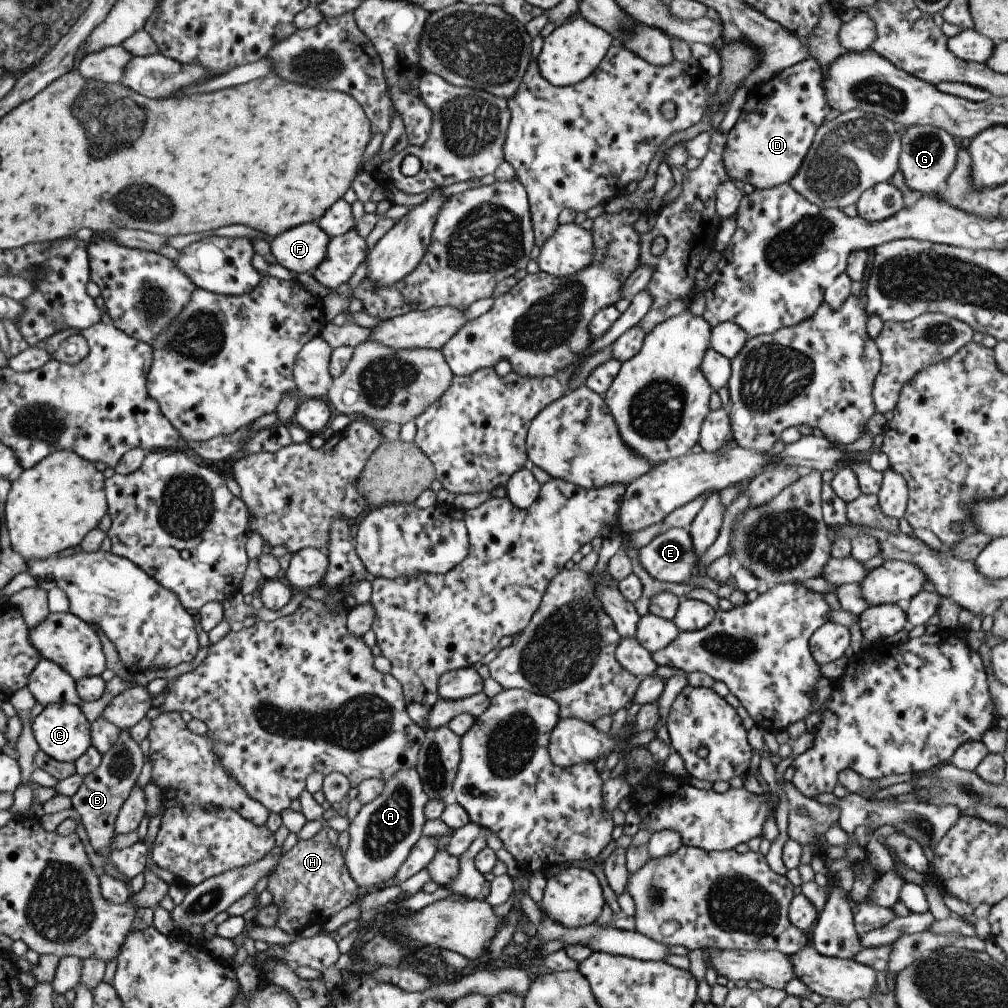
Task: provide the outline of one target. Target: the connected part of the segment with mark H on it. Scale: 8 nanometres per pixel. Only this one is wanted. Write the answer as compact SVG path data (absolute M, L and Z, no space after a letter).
M323 824L321 829L311 838L297 841L295 845L279 856L274 871L269 876L266 888L272 896L272 903L277 907L278 915L274 925L283 930L285 934L299 934L301 930L311 924L319 924L321 927L325 920L332 914L343 910L356 898L356 884L349 876L340 848L337 846L338 832Z

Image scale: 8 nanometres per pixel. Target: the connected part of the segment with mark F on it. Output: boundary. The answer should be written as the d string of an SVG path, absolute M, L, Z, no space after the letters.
M316 223L294 226L269 242L271 258L296 274L309 273L323 260L329 239Z

